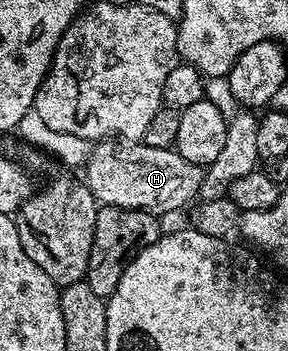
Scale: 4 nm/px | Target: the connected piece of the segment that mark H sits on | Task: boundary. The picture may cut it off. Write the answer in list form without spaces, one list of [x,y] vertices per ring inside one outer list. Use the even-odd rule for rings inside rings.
[[[104,139],[90,146],[85,172],[85,183],[99,205],[144,209],[146,213],[164,215],[182,205],[190,206],[199,197],[205,169],[197,163],[189,163],[189,159],[181,159],[174,148]]]

